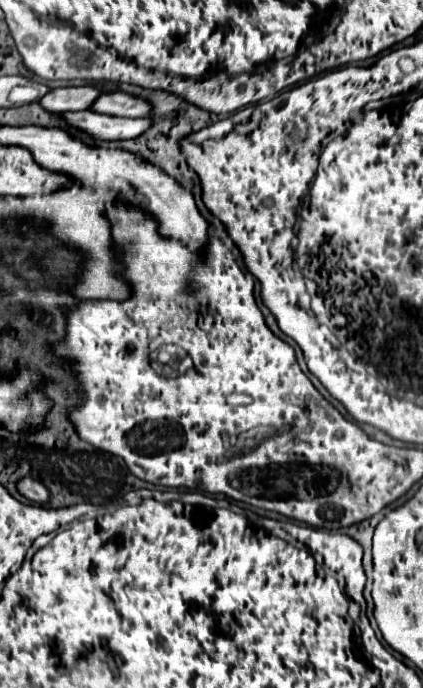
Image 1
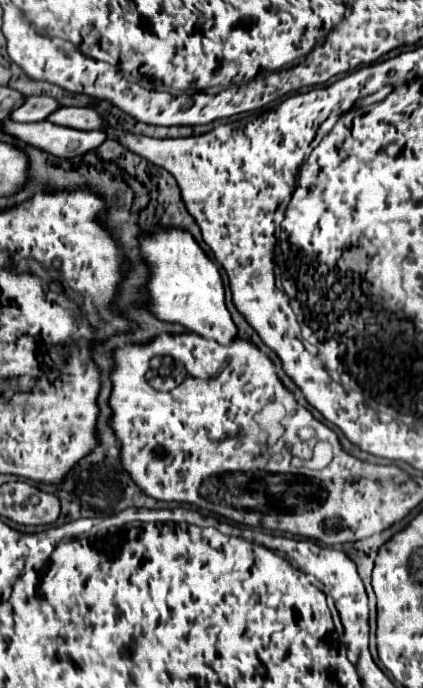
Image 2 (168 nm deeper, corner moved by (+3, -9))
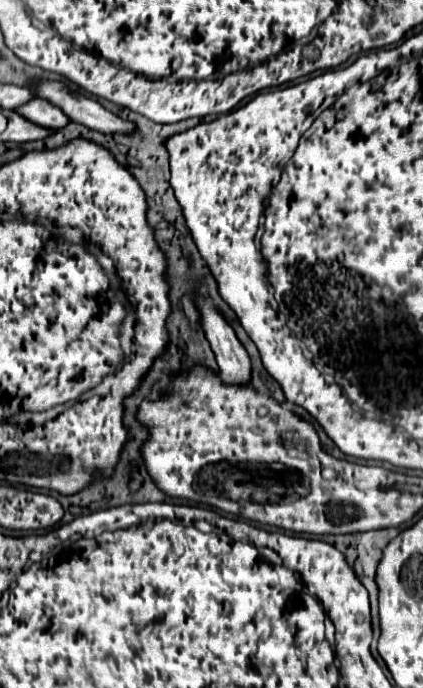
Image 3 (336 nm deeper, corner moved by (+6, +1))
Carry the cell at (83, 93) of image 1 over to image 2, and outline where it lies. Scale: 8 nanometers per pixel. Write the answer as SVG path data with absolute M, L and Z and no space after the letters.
M26 97L16 111L12 111L10 119L20 123L32 123L32 121L44 121L52 111L56 111L60 105L52 97Z

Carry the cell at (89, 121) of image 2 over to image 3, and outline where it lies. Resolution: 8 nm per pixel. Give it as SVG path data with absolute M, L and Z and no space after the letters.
M33 99L29 101L29 105L21 105L17 113L25 115L29 121L47 129L61 129L61 127L67 127L71 121L59 107L55 107L47 99Z

